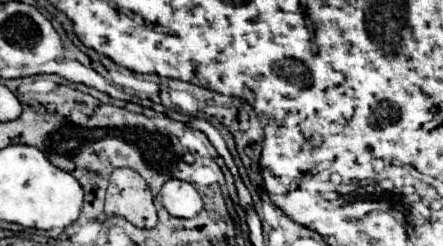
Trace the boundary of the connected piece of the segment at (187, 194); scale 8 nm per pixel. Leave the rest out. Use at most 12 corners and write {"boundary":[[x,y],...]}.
{"boundary":[[170,179],[162,185],[162,205],[174,217],[202,211],[192,183]]}

